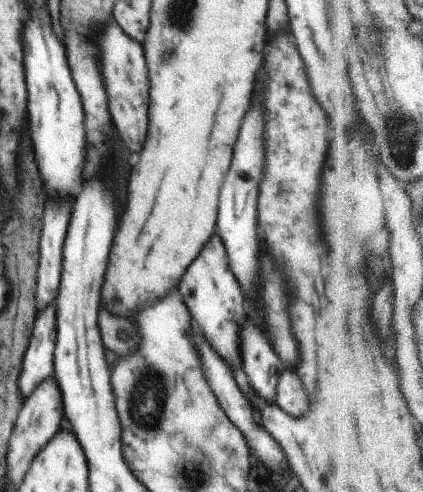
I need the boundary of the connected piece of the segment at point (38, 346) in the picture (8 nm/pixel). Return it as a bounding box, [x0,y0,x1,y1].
[18,307,55,402]

